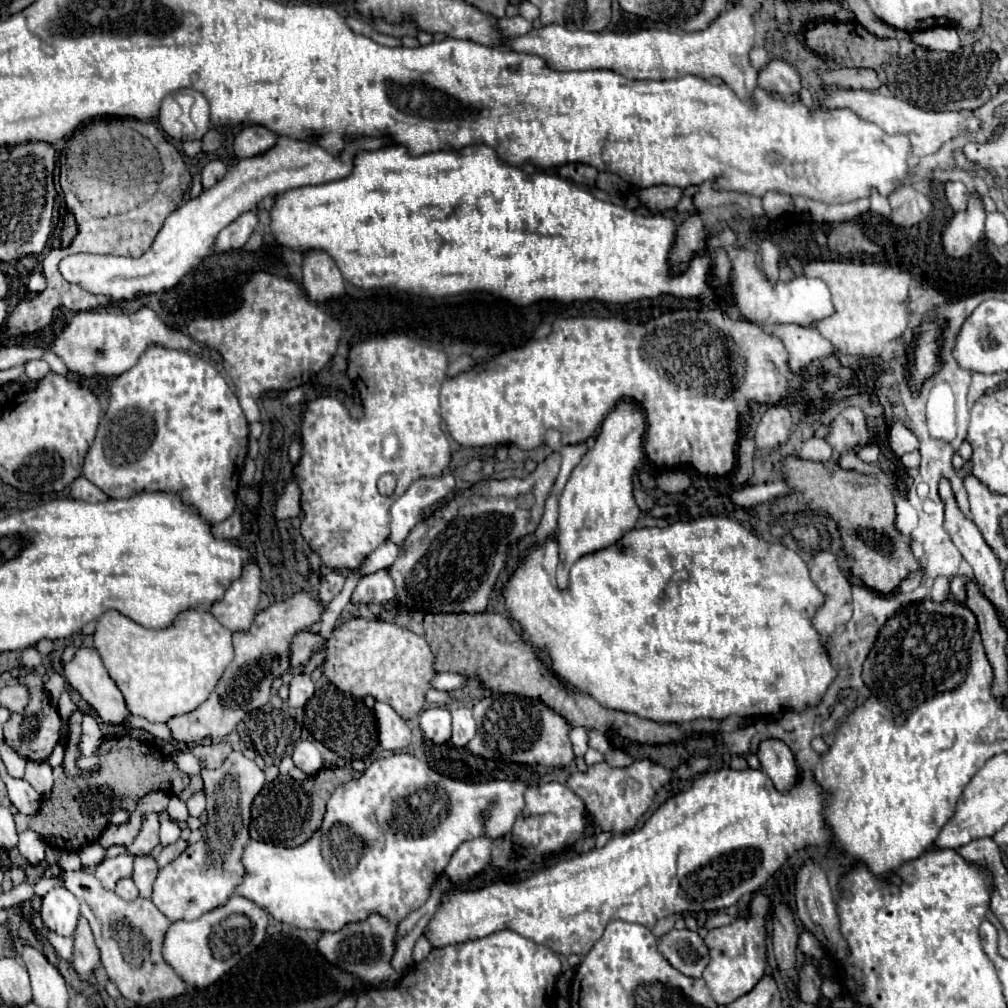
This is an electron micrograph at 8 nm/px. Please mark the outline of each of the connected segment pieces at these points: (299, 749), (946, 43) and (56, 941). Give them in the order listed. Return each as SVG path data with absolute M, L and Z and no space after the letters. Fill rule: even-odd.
M303 740L294 745L294 755L292 755L296 767L300 767L306 775L314 775L316 771L322 769L322 755L313 740Z
M944 25L944 27L932 27L926 31L918 31L914 35L914 43L918 43L924 49L954 53L960 47L960 37L954 27Z
M48 933L48 939L54 945L56 953L64 961L72 961L72 939L70 937L62 937L62 935L56 935L56 933Z

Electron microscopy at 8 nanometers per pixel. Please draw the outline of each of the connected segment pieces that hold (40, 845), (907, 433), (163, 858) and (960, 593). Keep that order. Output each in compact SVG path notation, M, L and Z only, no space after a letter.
M24 831L20 833L20 843L18 843L20 855L30 863L30 865L40 865L44 861L44 849L46 843L36 831Z
M896 423L892 427L892 431L890 431L890 447L900 457L900 455L904 455L908 451L918 449L920 447L920 441L918 441L918 437L914 435L912 429L908 429L902 423Z
M178 839L174 845L168 845L166 849L162 849L162 853L156 857L156 863L158 863L158 869L162 869L164 865L168 865L168 863L172 863L182 851L186 849L186 841L182 841L182 839Z
M954 577L950 583L952 595L956 601L960 601L960 605L966 605L966 599L968 599L968 597L964 597L964 581L968 581L968 577Z

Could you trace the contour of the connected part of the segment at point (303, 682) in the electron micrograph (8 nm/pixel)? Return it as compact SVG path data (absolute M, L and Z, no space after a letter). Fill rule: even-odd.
M298 673L294 675L292 683L290 683L290 697L288 697L288 705L290 707L304 707L308 703L308 699L314 693L314 683L310 681L310 677Z

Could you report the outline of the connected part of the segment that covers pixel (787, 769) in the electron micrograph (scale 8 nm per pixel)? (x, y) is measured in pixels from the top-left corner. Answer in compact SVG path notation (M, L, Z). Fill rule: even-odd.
M774 739L764 741L760 743L758 759L760 759L760 769L764 769L764 773L772 779L778 791L788 793L788 789L796 785L800 771L794 763L794 755L788 749L788 745L784 745L782 741L774 741Z

